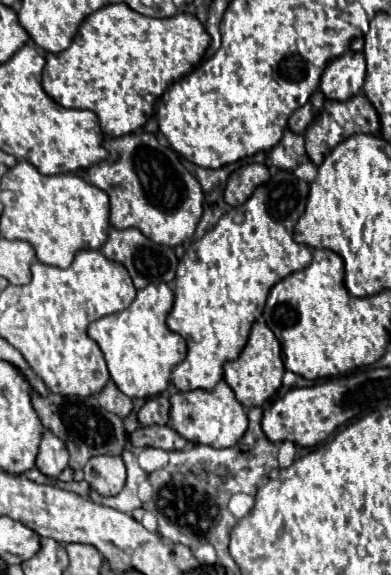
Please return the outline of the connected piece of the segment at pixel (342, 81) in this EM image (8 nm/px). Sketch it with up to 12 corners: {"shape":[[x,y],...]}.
{"shape":[[347,52],[325,68],[321,92],[329,100],[359,94],[363,52]]}

